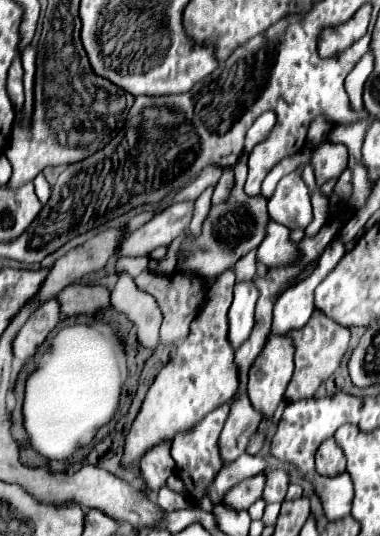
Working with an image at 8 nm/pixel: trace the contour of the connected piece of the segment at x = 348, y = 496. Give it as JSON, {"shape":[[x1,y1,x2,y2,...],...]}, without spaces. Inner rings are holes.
{"shape":[[337,474,337,476,319,476,319,490,317,496,323,504,327,520,331,518,343,518,351,512,353,502,353,484,349,474]]}

